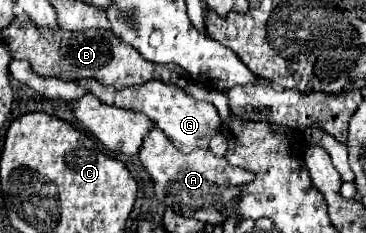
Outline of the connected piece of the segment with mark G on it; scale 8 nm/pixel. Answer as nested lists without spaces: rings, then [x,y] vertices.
[[[81,80],[81,86],[85,86],[89,92],[93,92],[99,100],[105,104],[115,104],[125,110],[135,110],[147,114],[155,126],[159,126],[171,142],[181,150],[181,152],[191,152],[197,148],[207,148],[209,140],[221,132],[221,118],[217,114],[217,108],[209,102],[197,102],[189,94],[185,94],[181,88],[175,84],[161,84],[159,80],[151,80],[149,84],[133,86],[133,88],[105,88],[97,80]]]

